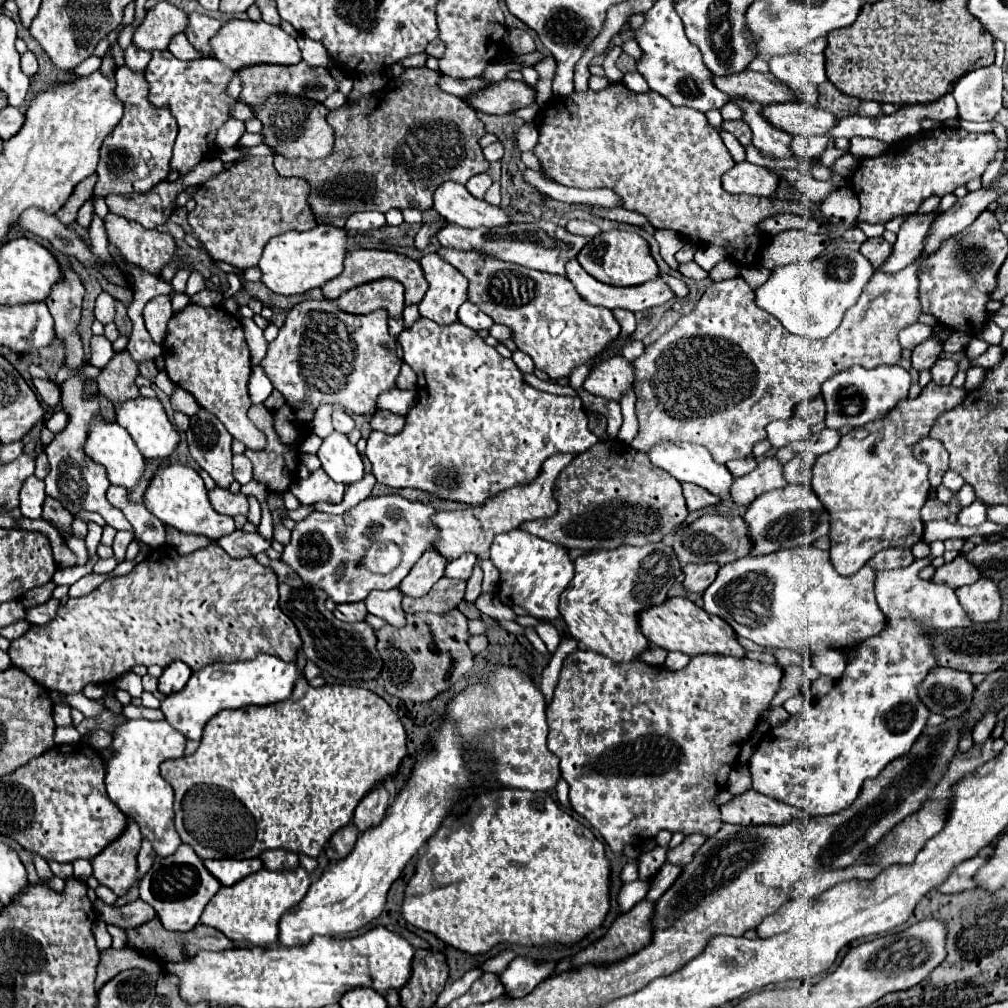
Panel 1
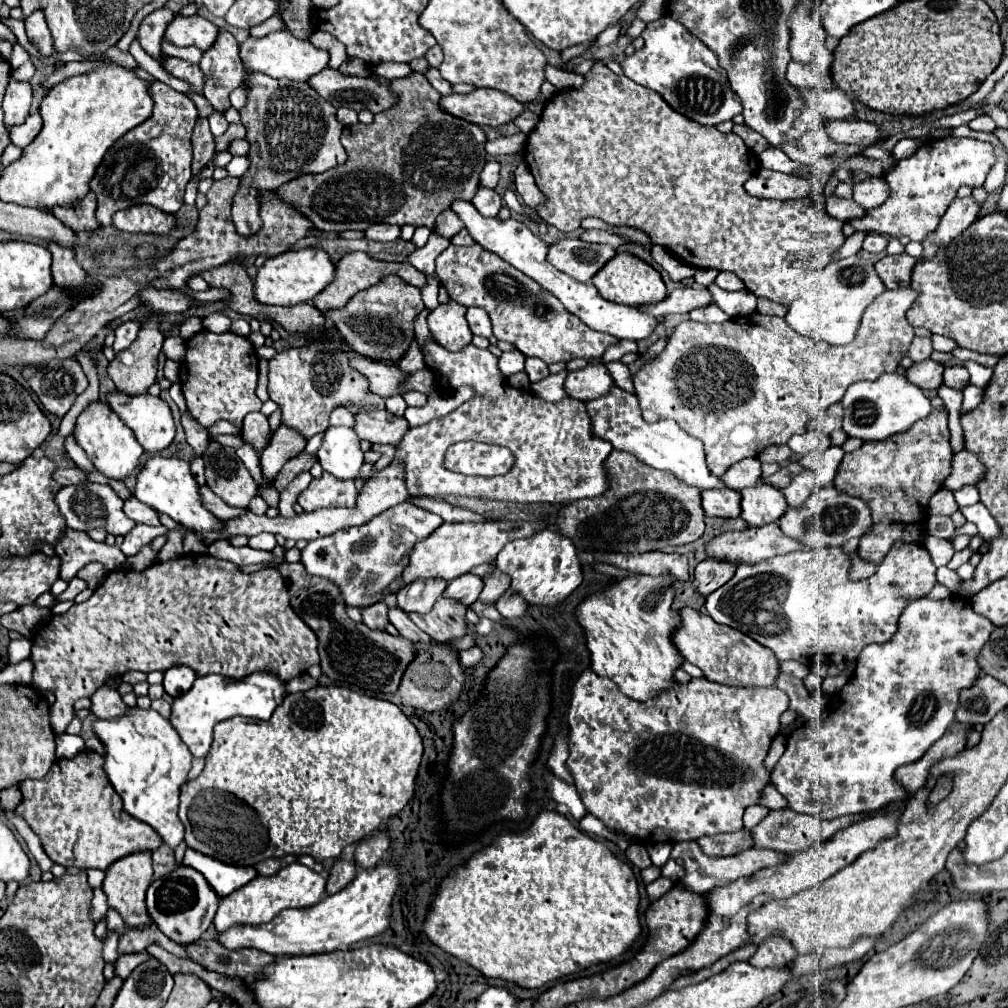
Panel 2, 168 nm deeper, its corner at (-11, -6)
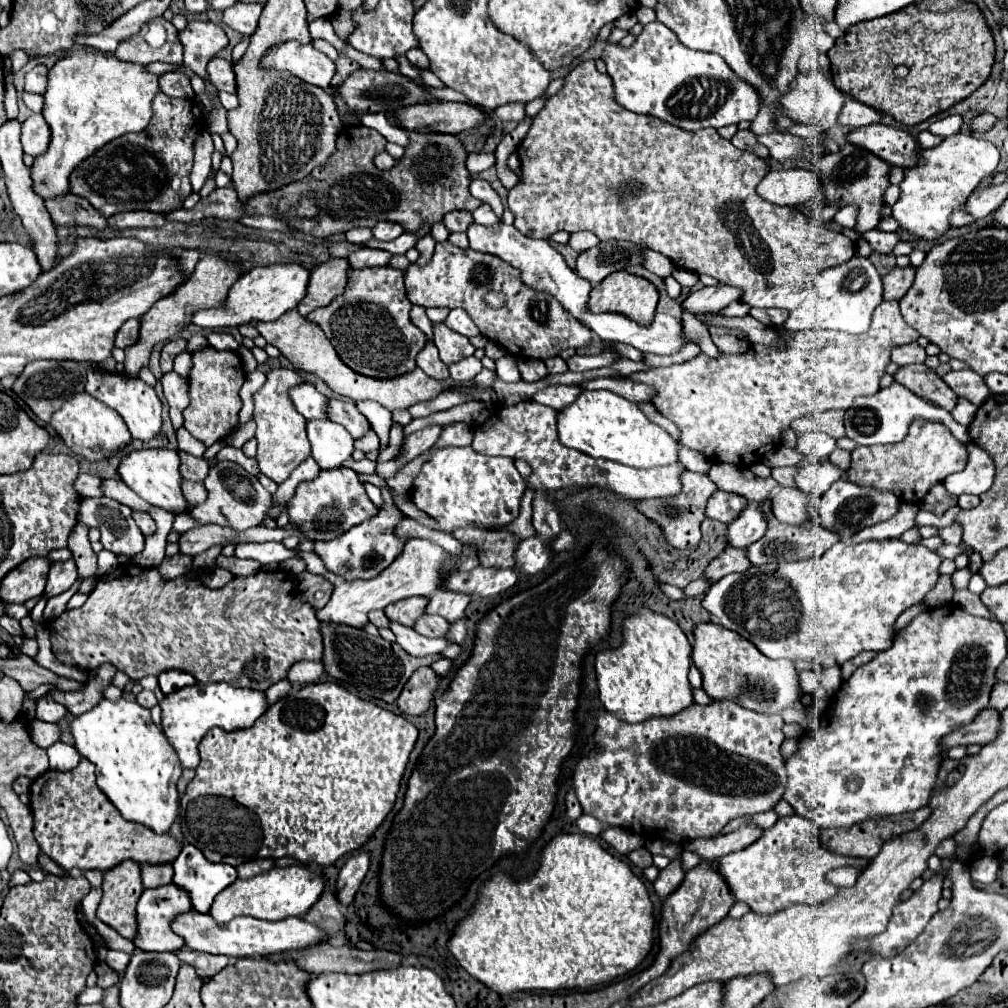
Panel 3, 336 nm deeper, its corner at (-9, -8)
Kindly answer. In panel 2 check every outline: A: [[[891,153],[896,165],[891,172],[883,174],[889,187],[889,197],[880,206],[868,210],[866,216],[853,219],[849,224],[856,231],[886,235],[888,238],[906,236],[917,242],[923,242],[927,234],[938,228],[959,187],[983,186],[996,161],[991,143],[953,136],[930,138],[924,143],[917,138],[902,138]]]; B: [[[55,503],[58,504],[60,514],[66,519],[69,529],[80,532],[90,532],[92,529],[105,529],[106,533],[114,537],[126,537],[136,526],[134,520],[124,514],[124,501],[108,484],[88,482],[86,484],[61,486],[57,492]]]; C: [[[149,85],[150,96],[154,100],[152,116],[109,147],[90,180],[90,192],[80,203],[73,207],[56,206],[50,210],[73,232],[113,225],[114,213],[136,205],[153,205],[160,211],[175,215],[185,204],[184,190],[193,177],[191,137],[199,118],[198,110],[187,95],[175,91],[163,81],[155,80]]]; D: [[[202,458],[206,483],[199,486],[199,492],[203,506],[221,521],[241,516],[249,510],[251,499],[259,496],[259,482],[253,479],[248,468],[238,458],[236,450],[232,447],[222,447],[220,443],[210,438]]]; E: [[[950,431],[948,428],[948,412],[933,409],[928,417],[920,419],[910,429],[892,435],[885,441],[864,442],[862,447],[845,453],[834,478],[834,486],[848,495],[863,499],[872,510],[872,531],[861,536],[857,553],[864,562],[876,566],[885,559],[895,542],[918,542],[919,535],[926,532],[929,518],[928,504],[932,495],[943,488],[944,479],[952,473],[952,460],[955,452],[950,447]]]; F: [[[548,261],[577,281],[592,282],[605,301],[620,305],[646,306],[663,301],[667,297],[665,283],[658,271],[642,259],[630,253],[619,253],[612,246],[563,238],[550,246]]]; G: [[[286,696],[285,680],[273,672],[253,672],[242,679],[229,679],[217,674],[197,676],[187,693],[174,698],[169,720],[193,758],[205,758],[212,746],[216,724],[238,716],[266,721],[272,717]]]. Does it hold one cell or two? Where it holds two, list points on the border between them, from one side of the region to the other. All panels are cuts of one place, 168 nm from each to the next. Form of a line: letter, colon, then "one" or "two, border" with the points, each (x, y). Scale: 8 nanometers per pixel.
A: two, border (922, 142), (912, 154), (897, 161)
B: one
C: two, border (90, 191), (95, 195), (96, 210), (94, 213), (101, 225)
D: two, border (205, 485), (230, 506), (245, 510)
E: one
F: two, border (617, 253), (591, 278), (591, 281)
G: one

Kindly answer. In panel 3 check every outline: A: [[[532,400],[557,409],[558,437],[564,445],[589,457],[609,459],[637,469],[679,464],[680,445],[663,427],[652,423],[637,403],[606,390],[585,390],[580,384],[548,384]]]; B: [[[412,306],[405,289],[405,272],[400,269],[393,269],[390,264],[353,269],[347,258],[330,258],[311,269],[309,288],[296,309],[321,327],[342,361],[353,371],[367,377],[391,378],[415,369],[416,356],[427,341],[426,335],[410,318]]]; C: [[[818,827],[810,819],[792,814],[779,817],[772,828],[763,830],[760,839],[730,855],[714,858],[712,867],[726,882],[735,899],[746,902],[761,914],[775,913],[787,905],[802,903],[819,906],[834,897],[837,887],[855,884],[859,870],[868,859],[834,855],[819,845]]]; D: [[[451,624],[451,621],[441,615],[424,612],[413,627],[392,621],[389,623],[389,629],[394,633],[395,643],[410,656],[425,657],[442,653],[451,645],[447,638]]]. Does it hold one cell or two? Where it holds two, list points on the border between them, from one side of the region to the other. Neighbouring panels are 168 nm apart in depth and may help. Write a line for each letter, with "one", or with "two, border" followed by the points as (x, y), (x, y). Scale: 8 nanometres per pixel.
A: two, border (585, 390), (571, 402), (559, 412)
B: two, border (352, 268), (344, 292), (326, 305), (305, 315)
C: two, border (859, 869), (852, 864), (834, 867), (825, 877), (836, 888)
D: two, border (413, 627), (423, 636), (446, 636)

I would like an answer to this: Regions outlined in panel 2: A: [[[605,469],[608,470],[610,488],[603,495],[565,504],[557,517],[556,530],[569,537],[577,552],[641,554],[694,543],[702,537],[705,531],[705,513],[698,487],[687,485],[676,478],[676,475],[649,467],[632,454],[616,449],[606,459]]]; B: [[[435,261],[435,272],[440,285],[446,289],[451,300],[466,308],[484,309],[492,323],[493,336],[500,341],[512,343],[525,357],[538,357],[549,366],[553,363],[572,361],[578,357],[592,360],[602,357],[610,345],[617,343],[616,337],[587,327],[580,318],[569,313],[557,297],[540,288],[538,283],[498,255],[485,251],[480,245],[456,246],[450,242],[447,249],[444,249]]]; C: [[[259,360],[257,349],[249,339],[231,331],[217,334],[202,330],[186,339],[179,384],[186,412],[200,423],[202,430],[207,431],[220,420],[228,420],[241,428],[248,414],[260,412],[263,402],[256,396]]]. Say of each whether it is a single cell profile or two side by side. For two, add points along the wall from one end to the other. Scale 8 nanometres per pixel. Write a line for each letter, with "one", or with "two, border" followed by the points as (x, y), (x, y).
A: one
B: one
C: one

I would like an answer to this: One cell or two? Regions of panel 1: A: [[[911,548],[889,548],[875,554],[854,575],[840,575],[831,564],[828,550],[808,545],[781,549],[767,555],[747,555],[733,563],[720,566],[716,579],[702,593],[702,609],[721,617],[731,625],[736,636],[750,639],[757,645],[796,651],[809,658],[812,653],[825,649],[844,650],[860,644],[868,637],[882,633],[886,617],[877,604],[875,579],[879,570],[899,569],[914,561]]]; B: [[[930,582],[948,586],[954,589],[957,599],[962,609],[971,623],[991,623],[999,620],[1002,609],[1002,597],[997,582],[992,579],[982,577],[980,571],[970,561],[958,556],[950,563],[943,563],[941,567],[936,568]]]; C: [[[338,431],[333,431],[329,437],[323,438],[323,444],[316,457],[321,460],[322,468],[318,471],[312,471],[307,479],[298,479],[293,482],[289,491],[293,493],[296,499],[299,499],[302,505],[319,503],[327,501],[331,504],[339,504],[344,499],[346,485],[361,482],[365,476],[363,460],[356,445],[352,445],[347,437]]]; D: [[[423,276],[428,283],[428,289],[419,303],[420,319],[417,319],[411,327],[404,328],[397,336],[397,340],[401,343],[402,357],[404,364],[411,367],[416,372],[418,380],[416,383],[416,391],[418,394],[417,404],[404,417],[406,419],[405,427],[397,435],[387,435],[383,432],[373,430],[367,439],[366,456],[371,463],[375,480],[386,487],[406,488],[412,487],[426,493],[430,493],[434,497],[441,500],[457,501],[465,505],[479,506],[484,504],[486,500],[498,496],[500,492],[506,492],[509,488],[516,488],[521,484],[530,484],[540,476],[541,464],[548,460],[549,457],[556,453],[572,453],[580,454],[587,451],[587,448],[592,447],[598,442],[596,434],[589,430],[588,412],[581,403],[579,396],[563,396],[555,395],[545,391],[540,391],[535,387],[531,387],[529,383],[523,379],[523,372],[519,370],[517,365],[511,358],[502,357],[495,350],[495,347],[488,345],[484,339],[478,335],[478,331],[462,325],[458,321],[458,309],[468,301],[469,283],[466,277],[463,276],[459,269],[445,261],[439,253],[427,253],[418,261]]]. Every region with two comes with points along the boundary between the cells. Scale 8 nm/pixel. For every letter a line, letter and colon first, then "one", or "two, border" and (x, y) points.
A: one
B: two, border (981, 576), (972, 583), (963, 584), (954, 590)
C: two, border (322, 468), (336, 482), (341, 482), (345, 486)
D: two, border (421, 317), (426, 316), (441, 324), (448, 324), (457, 320)

